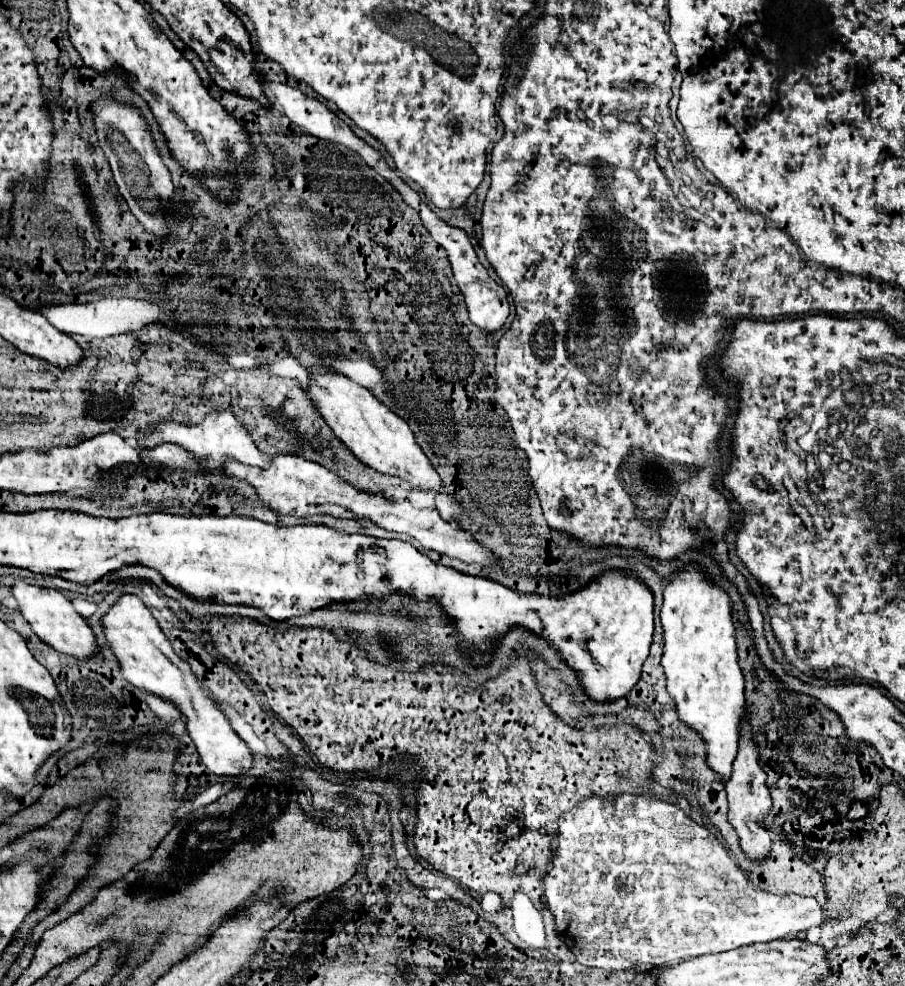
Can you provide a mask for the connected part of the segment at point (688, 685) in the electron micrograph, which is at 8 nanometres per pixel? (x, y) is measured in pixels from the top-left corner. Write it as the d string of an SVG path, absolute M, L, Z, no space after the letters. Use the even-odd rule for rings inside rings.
M689 564L673 576L663 598L661 666L667 678L667 692L675 702L677 718L695 730L707 744L707 766L719 774L721 782L727 782L731 778L733 760L739 750L741 726L745 722L743 672L737 664L729 596L719 586L713 586L697 564Z

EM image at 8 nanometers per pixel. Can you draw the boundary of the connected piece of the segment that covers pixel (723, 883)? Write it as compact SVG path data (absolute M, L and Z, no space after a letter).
M619 792L615 796L587 796L583 798L575 808L569 812L561 814L557 818L557 840L553 844L553 856L551 856L551 868L543 876L543 896L545 904L549 904L551 914L555 916L555 930L557 934L565 936L567 948L575 954L577 962L583 966L591 968L601 968L601 970L655 970L663 966L675 966L675 962L683 962L695 956L703 954L717 954L725 950L733 950L739 946L747 944L757 944L757 942L771 942L787 936L795 936L801 930L809 930L813 926L821 926L825 922L825 914L815 902L815 898L807 896L777 896L777 894L767 894L763 890L755 890L745 882L745 876L737 862L727 854L727 848L717 840L717 836L705 828L695 824L677 804L667 802L657 798L651 792L643 794L631 794L631 792Z

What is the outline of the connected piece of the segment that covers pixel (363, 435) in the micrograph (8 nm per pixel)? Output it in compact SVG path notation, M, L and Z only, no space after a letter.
M327 372L311 376L309 396L333 434L355 454L357 460L375 468L381 474L395 476L401 482L407 482L413 490L443 492L443 482L439 474L417 446L407 422L403 422L397 414L383 406L367 388L359 386L343 374Z

